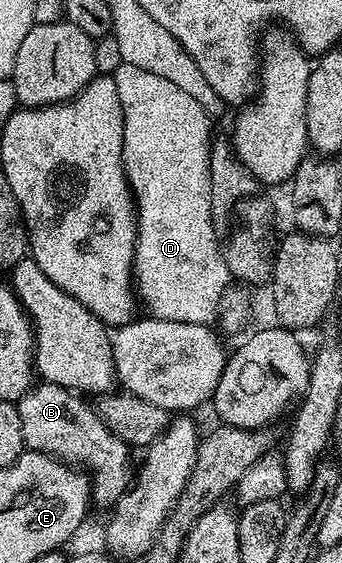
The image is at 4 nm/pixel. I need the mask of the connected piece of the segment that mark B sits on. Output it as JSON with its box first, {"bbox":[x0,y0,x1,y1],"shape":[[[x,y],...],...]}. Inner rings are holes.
{"bbox":[16,381,134,508],"shape":[[[41,381],[33,385],[32,389],[22,395],[20,401],[16,403],[18,416],[22,419],[22,440],[27,449],[40,450],[76,468],[86,468],[87,473],[94,476],[95,505],[108,508],[115,504],[123,494],[128,493],[129,485],[133,481],[134,466],[128,463],[130,447],[121,438],[114,436],[114,432],[110,432],[110,428],[106,428],[104,421],[96,415],[95,409],[89,403],[87,406],[83,401],[87,402],[79,393],[62,388],[53,382]]]}

